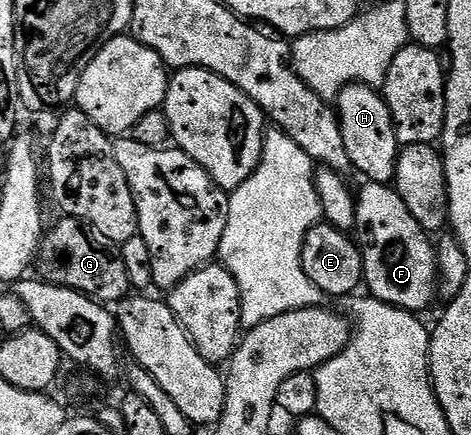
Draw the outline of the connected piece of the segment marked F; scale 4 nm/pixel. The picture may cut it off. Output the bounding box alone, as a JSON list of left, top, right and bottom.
[356,181,439,312]

